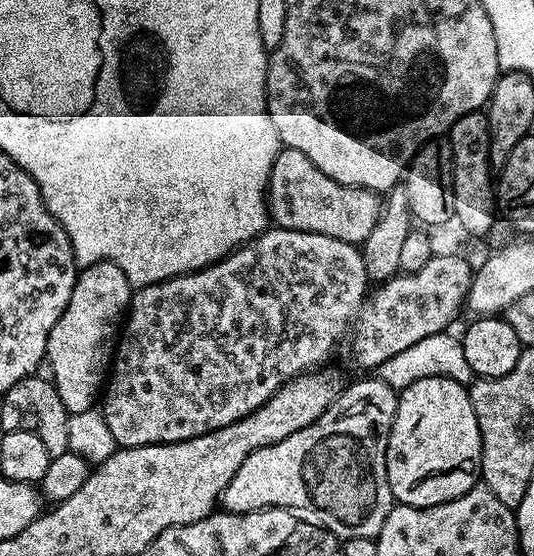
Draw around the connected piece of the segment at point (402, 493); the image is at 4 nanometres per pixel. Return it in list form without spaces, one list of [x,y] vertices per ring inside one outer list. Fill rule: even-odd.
[[[444,376],[421,378],[407,388],[402,389],[402,391],[398,393],[398,397],[399,405],[395,411],[393,426],[387,439],[387,477],[389,478],[392,497],[400,504],[408,504],[409,506],[417,506],[418,508],[428,508],[429,506],[437,506],[438,504],[449,502],[458,496],[464,496],[470,488],[474,488],[476,484],[480,483],[483,470],[481,466],[481,454],[483,453],[481,430],[477,426],[477,414],[473,410],[473,402],[471,401],[471,393],[468,385],[457,382],[453,378],[445,378]]]

